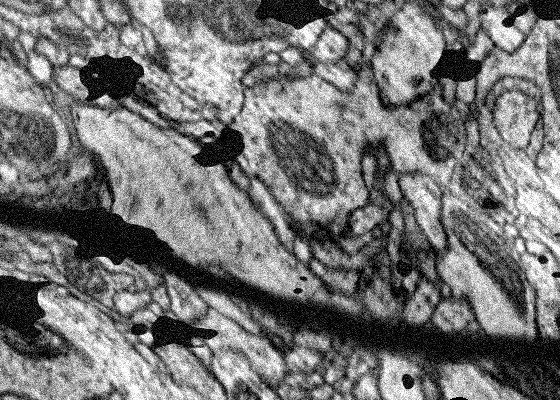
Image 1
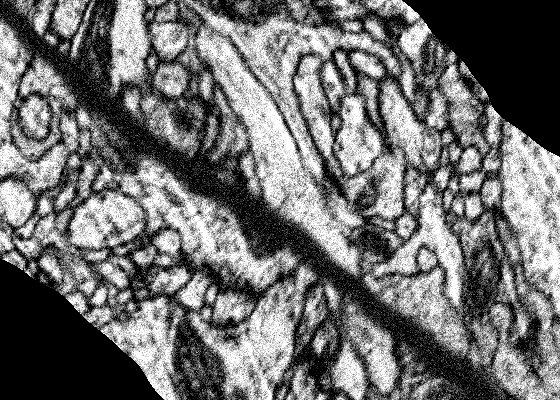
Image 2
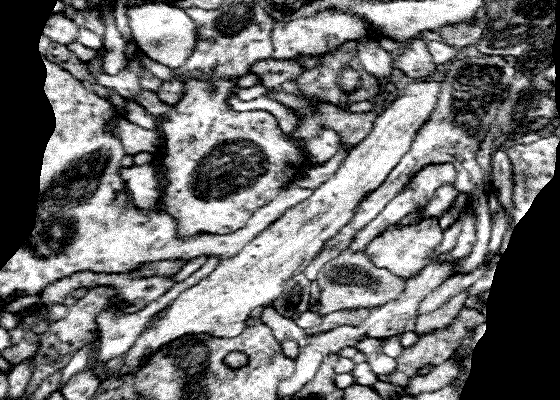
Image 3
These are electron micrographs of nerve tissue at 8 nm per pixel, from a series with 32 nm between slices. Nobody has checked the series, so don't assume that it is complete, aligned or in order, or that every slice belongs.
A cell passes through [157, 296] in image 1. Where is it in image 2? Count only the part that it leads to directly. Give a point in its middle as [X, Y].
[443, 176]

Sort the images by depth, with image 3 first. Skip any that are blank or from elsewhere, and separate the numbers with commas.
3, 2, 1

